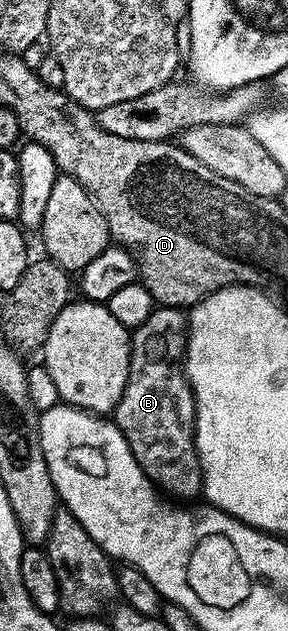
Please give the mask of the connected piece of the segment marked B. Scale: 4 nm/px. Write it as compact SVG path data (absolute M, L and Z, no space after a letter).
M155 307L148 322L133 329L130 337L130 369L124 394L115 406L112 419L124 434L136 462L144 474L163 493L171 497L183 496L183 501L190 502L194 495L203 491L202 463L198 461L198 451L194 445L194 392L186 381L184 371L184 353L188 335L188 320L181 308Z

